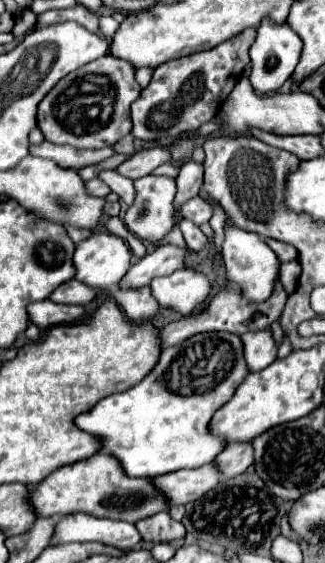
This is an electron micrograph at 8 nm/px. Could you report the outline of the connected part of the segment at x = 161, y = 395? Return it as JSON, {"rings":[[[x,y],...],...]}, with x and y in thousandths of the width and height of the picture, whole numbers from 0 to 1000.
{"rings":[[[618,591],[538,616],[502,620],[483,648],[434,680],[378,698],[348,698],[311,709],[280,730],[237,737],[231,755],[262,769],[292,773],[311,783],[311,801],[348,808],[397,847],[483,847],[569,829],[618,829],[649,822],[692,794],[692,783],[680,776],[655,776],[637,755],[655,734],[717,705],[754,666],[760,652],[748,641],[748,609],[729,595]]]}

